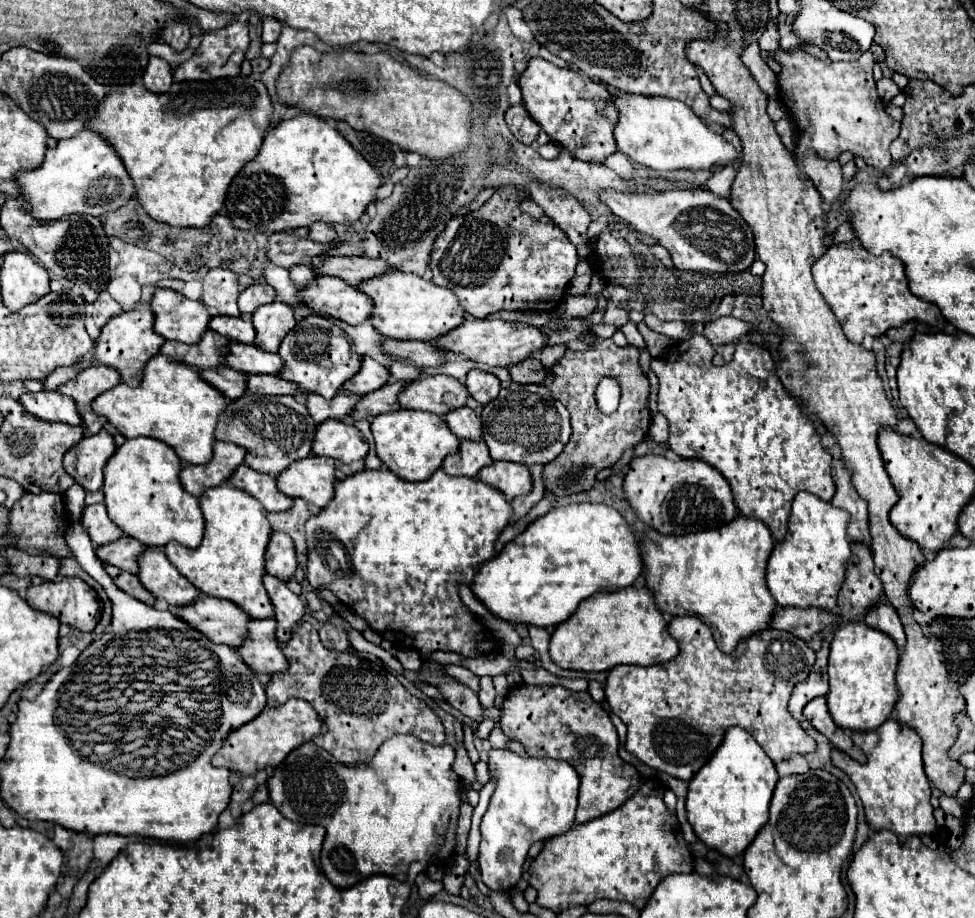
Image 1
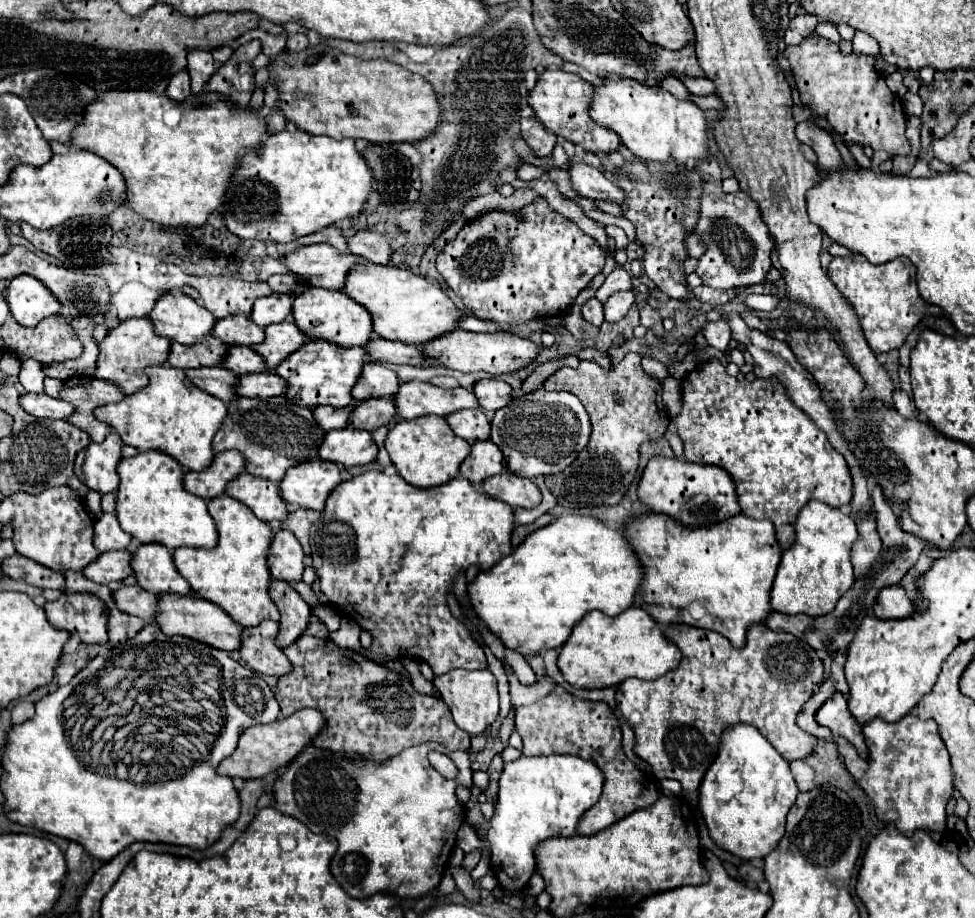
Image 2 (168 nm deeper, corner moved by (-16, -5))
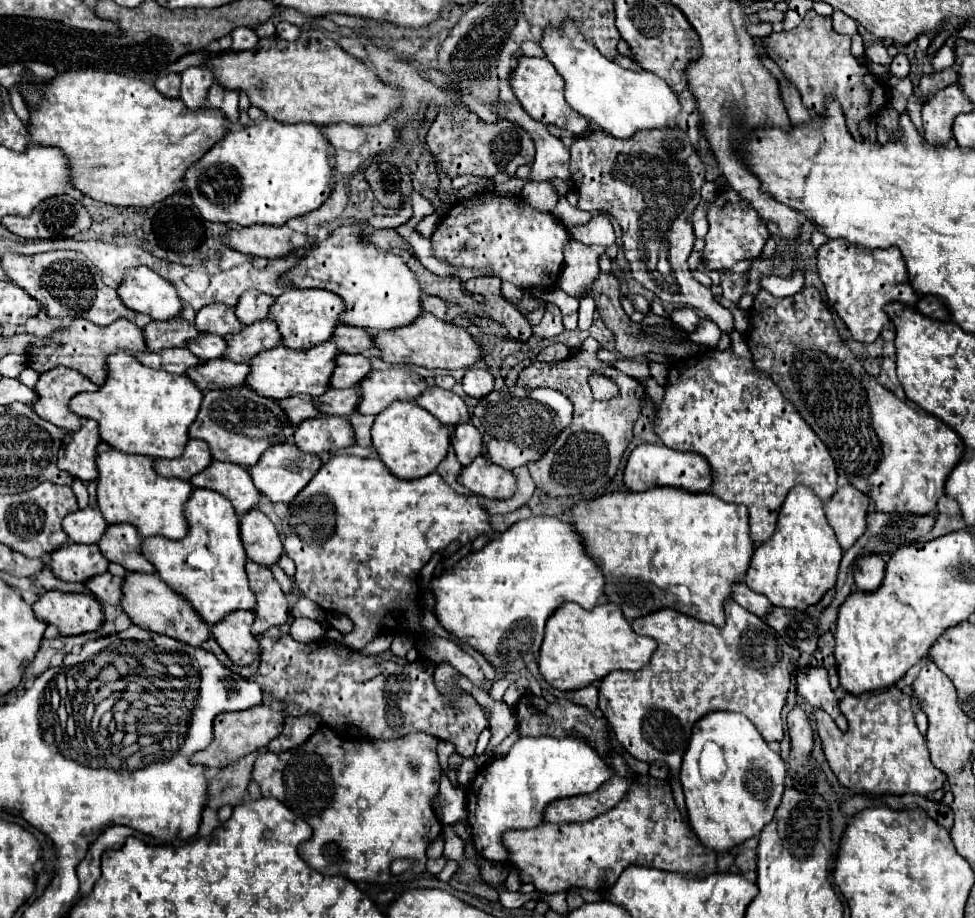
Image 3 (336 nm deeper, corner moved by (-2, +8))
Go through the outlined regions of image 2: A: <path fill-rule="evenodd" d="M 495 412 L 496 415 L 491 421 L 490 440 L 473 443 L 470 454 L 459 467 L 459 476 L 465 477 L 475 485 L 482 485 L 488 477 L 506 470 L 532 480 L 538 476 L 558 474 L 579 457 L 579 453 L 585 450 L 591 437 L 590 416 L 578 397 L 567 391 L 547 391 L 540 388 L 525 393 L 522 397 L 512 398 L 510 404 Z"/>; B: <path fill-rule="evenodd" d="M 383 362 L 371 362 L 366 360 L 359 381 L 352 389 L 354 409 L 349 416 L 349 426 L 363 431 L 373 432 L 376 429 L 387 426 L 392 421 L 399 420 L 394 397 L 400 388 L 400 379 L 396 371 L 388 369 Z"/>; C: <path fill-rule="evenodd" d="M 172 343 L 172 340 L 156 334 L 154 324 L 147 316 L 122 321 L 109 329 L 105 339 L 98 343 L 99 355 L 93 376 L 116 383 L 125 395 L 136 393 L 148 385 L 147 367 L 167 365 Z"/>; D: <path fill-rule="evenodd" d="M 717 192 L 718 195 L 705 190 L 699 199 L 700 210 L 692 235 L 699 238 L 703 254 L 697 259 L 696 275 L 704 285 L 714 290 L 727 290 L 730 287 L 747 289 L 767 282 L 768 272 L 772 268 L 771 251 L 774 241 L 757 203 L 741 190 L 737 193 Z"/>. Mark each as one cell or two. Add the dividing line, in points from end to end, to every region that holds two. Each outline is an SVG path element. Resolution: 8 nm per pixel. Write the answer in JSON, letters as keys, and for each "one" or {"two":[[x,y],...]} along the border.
{"A":{"two":[[490,440],[502,454],[504,466],[507,469]]},"B":{"two":[[392,398],[390,396],[379,396],[354,401]]},"C":"one","D":"one"}

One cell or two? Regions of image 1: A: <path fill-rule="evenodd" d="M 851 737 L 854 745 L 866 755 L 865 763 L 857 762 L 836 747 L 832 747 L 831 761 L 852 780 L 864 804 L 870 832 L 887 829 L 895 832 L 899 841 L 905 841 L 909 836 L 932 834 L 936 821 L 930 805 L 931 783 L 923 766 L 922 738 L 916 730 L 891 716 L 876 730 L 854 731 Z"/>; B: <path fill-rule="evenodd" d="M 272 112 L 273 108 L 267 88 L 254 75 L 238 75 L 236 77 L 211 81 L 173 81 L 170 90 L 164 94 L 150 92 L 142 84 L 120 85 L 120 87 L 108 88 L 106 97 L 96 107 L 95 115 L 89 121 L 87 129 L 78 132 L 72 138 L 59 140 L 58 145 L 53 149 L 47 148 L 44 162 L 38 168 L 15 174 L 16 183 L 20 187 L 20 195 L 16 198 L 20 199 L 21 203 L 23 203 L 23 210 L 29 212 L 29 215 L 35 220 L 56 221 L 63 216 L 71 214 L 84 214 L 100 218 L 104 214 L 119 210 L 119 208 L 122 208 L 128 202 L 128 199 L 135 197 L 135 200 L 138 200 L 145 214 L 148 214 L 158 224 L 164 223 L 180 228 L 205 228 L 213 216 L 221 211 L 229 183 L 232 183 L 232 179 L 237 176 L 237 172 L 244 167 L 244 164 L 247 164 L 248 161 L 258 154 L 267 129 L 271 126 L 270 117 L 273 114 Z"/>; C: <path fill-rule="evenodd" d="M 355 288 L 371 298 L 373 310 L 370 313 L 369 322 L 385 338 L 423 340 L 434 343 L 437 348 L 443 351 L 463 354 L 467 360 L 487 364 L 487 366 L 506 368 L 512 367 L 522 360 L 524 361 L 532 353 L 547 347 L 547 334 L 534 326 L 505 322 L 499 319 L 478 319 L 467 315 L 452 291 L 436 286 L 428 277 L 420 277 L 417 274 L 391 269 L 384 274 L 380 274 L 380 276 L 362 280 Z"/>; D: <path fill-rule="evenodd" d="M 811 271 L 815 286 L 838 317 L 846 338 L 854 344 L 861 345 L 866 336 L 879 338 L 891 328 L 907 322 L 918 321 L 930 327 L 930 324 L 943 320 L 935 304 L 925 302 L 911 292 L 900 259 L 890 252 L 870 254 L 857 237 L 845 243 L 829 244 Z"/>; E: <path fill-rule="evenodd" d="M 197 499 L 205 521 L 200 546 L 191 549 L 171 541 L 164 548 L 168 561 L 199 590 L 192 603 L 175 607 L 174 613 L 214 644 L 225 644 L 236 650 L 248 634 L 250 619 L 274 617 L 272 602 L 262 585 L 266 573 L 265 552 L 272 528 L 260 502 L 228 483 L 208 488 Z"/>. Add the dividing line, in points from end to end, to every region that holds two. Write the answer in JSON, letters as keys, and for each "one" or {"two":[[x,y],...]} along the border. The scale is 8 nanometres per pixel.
{"A":"one","B":{"two":[[87,129],[97,133],[114,150],[133,183],[135,196]]},"C":{"two":[[466,314],[457,326],[441,334],[433,342]]},"D":"one","E":{"two":[[199,593],[229,599],[250,618]]}}

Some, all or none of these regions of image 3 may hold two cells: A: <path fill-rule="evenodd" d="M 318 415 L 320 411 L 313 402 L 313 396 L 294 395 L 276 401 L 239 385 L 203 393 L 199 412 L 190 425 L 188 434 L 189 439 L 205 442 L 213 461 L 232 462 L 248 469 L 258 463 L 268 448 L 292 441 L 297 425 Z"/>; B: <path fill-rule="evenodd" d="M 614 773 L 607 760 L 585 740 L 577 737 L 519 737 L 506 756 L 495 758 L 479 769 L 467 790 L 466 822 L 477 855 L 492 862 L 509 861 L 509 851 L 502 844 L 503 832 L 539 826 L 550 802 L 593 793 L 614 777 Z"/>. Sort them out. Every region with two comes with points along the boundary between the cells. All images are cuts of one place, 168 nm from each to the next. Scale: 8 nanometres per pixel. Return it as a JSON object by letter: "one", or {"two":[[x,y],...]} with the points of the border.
{"A":{"two":[[278,401],[277,403],[284,411],[288,420],[296,425]]},"B":"one"}

